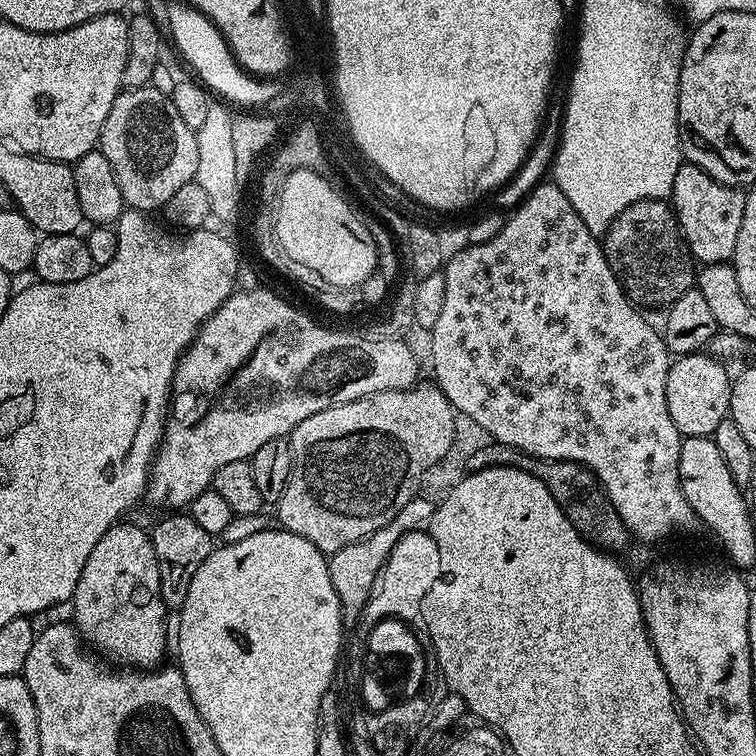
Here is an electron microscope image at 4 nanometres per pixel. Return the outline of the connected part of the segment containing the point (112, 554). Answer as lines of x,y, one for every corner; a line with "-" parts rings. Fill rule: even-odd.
121,522
114,525
94,546
90,558
86,558
86,567
82,569
82,578
78,578
78,586
70,601
70,609
76,615
74,627
81,637
97,653
103,654
109,661
117,660
117,665
131,666
136,670
152,670
161,663
164,647
170,644
170,628
164,625
166,609
160,593
160,575
158,574
158,558
154,554
152,537
136,524

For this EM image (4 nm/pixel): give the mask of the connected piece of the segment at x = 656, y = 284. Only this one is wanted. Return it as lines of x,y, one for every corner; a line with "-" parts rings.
643,200
634,206
626,206
626,210
612,220
612,225
604,233
602,247
625,294
637,306
663,309
694,287
694,261
680,235
680,225
676,222
673,209
665,201

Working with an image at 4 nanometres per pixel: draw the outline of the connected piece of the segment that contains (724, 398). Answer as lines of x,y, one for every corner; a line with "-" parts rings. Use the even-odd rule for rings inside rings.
692,352
689,356
675,357
666,374
666,410
674,418
681,437
707,436
718,430
718,422
729,419
732,407
733,377
728,377
725,365
711,354

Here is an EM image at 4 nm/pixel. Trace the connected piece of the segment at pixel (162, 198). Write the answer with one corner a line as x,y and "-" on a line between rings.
151,86
124,88
117,94
102,126
98,151
110,161
125,205
145,214
155,213
155,208
164,206
182,186
195,181
198,170
194,129
182,122
171,96

